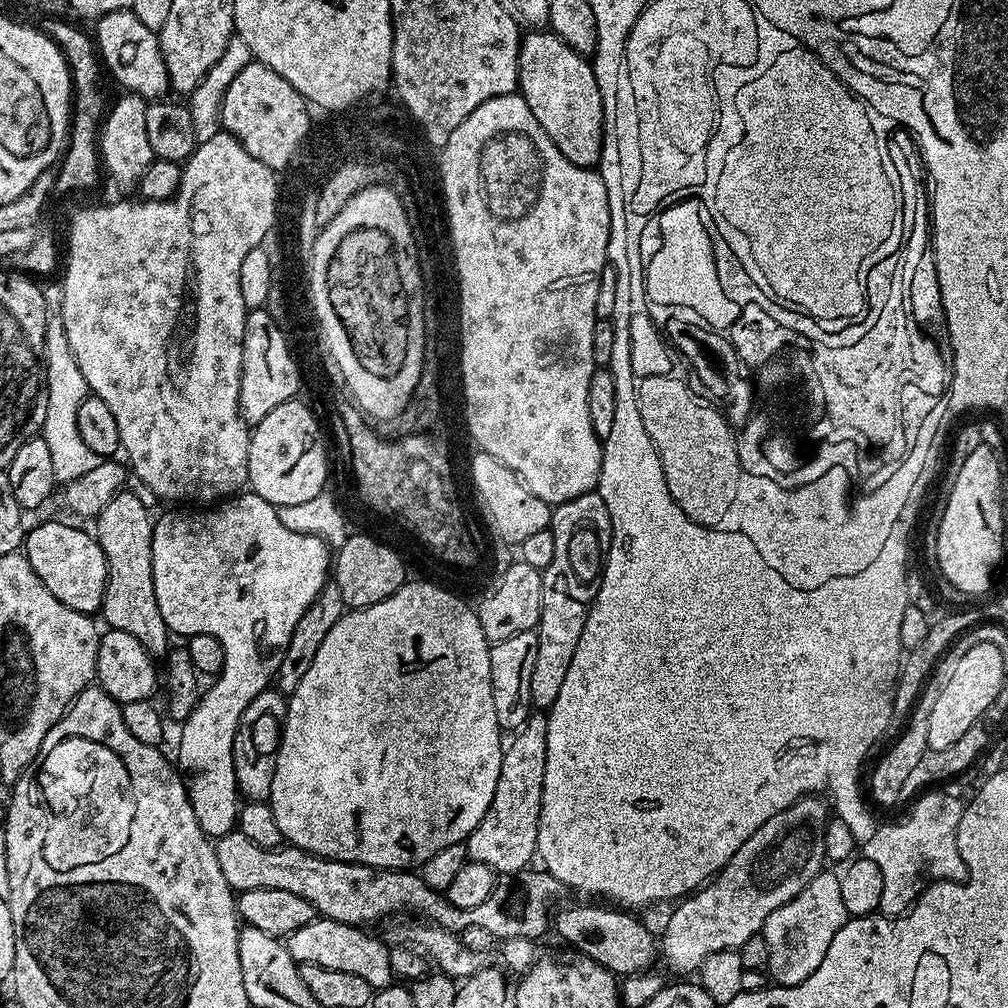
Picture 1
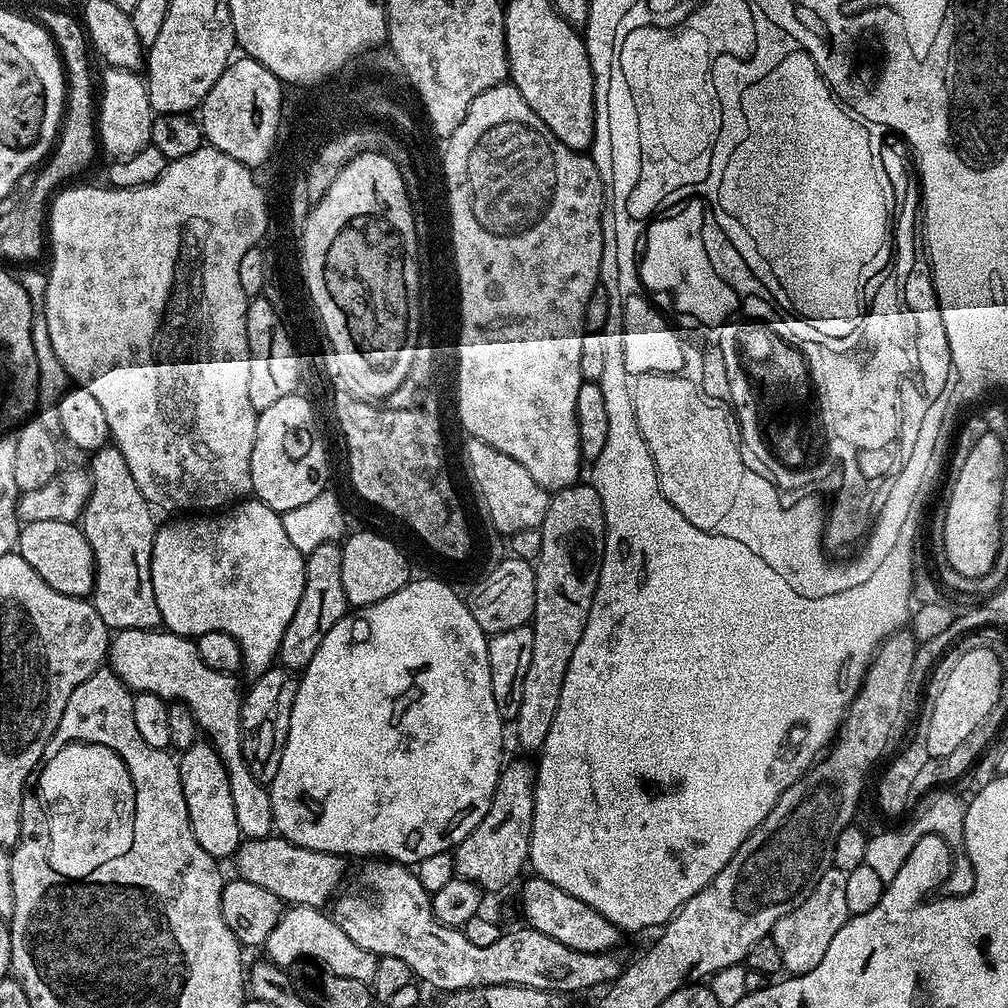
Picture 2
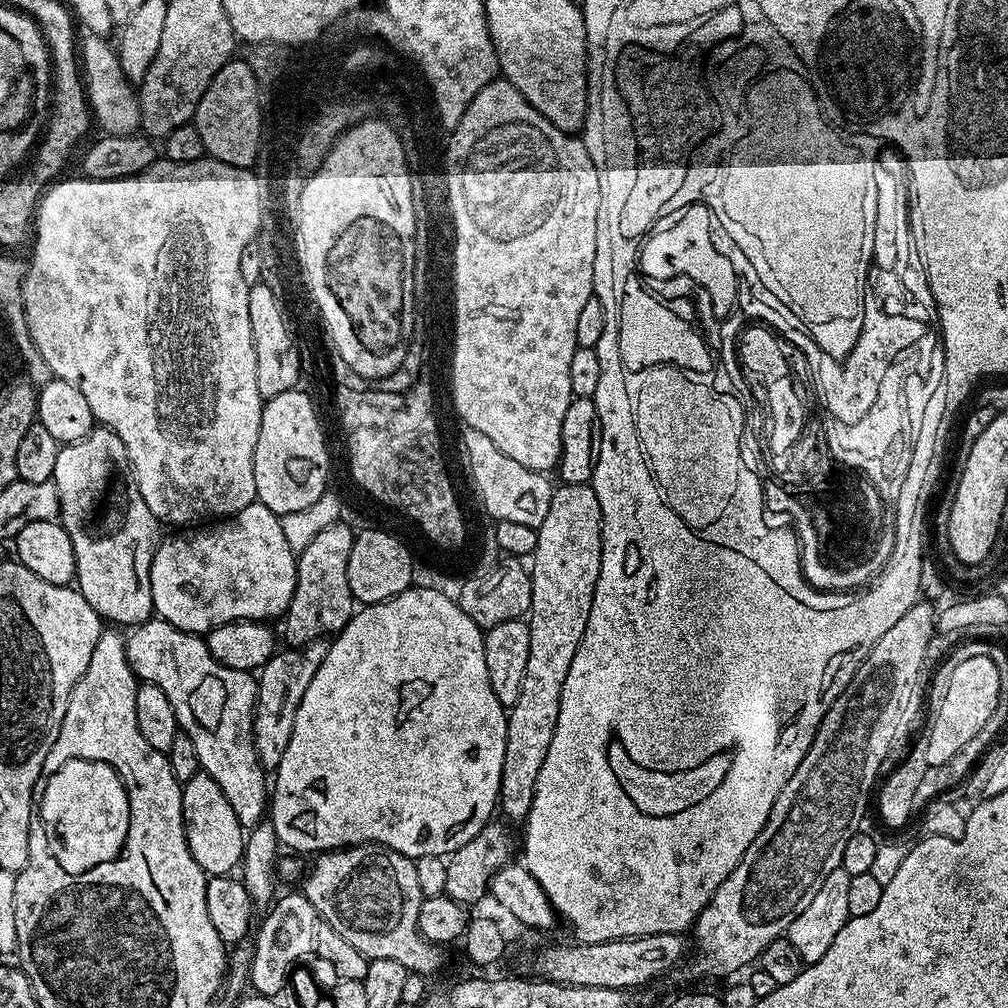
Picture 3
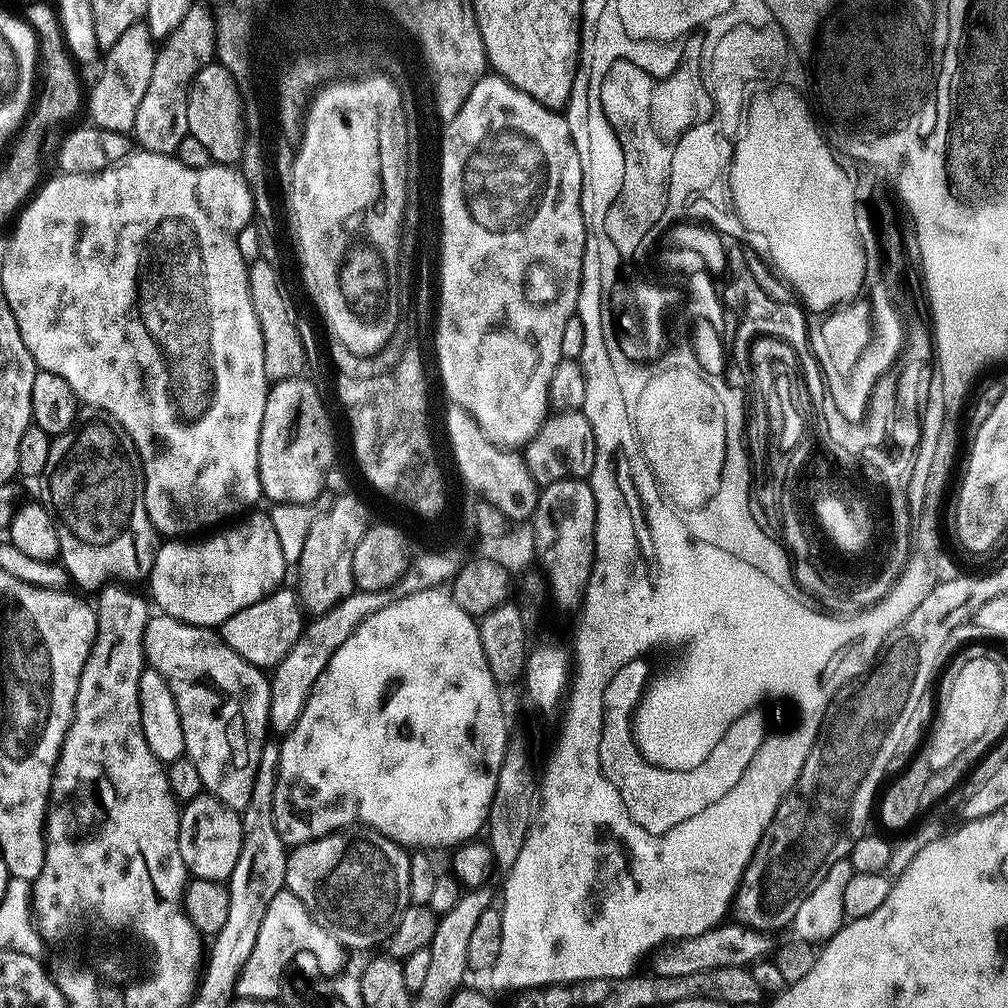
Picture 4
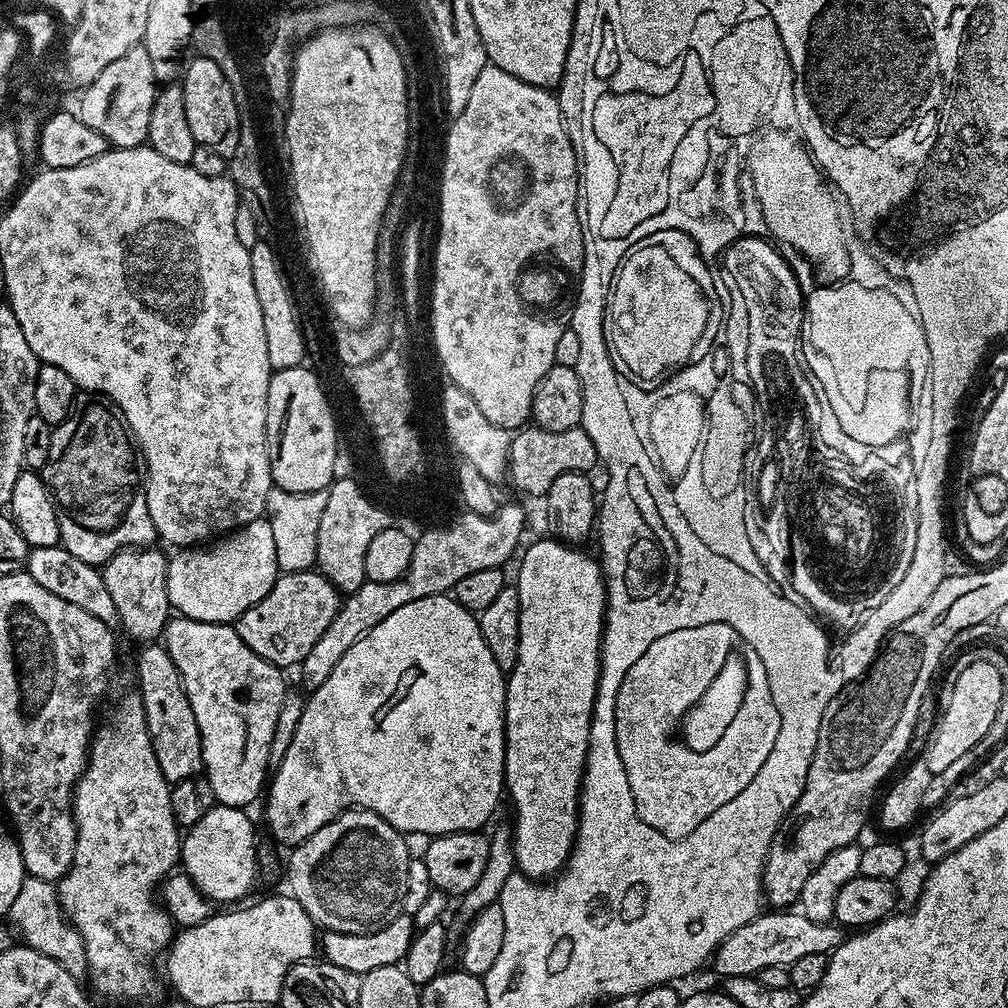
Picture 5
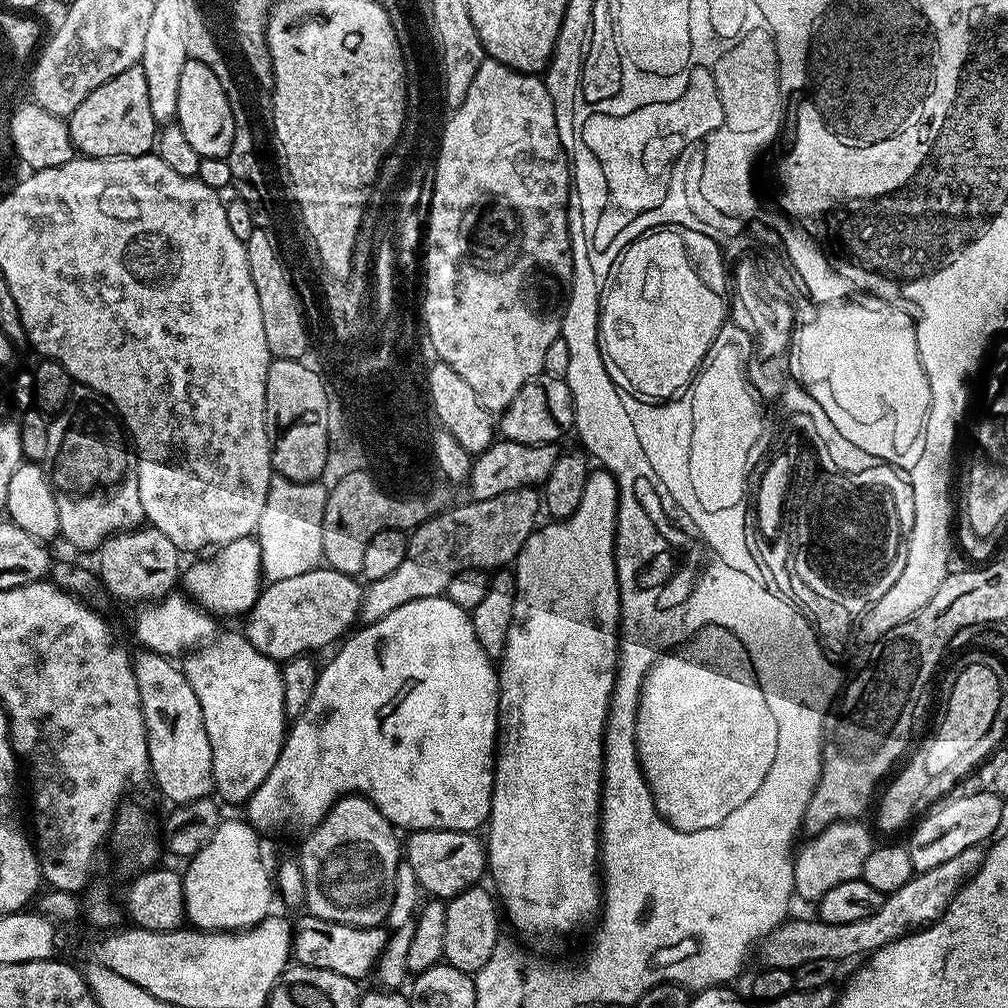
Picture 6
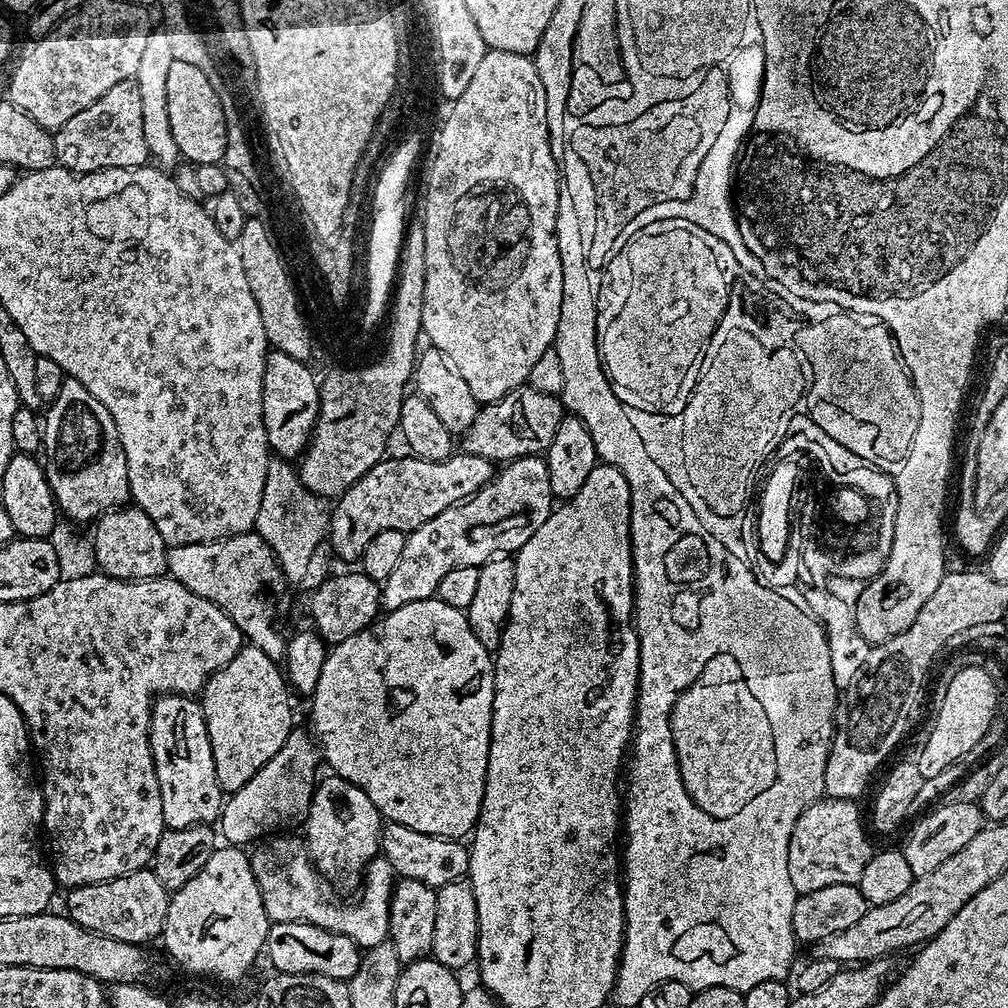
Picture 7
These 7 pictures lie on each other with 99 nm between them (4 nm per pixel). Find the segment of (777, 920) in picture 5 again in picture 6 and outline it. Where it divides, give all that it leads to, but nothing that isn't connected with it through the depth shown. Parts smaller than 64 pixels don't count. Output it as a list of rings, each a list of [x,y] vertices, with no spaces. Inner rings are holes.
[[[983,847],[962,850],[962,854],[950,858],[950,862],[942,862],[942,866],[934,866],[934,870],[916,872],[912,880],[906,882],[906,886],[885,895],[882,906],[873,916],[858,918],[858,922],[825,924],[819,918],[789,918],[768,933],[759,945],[760,956],[765,960],[763,963],[769,968],[795,970],[802,966],[802,962],[811,962],[818,958],[834,958],[837,962],[844,962],[851,956],[867,957],[882,946],[902,939],[909,932],[917,931],[939,920],[956,893],[968,883],[968,877],[980,869],[985,855]]]

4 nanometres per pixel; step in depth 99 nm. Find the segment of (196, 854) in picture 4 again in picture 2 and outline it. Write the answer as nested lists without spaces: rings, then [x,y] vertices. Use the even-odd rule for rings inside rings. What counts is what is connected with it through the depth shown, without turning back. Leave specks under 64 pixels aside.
[[[211,743],[192,744],[184,753],[179,753],[182,794],[186,798],[186,814],[190,818],[190,830],[198,838],[198,846],[206,850],[217,862],[235,857],[242,837],[238,830],[238,818],[234,814],[234,798],[230,794],[230,778],[226,766]]]

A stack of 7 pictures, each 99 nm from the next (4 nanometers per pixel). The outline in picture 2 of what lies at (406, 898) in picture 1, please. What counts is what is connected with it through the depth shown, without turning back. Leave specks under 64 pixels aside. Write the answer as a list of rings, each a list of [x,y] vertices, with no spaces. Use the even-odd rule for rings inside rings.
[[[279,834],[267,836],[265,840],[244,840],[236,851],[234,863],[240,871],[239,879],[270,890],[270,894],[288,906],[323,909],[346,880],[345,857],[298,846]]]

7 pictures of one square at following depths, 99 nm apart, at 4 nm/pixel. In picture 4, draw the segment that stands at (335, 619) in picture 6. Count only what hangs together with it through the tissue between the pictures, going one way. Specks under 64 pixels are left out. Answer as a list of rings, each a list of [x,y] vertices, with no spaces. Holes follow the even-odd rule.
[[[281,586],[275,592],[265,596],[263,600],[254,602],[238,614],[226,618],[226,622],[219,625],[220,636],[246,662],[250,662],[261,670],[271,670],[280,663],[282,658],[294,646],[294,642],[299,638],[302,631],[302,605],[300,597],[295,591],[292,592],[288,586]]]

